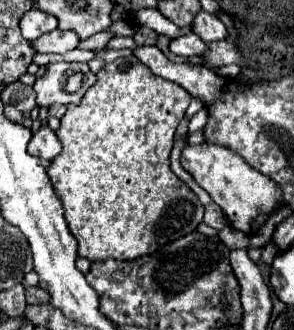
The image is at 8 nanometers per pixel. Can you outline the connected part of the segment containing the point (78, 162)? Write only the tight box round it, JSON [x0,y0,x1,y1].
[46,54,204,262]

